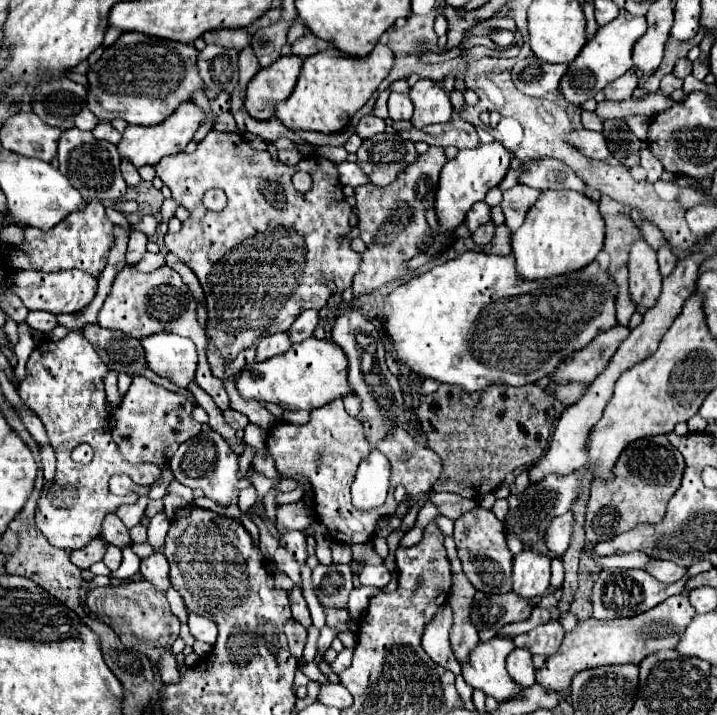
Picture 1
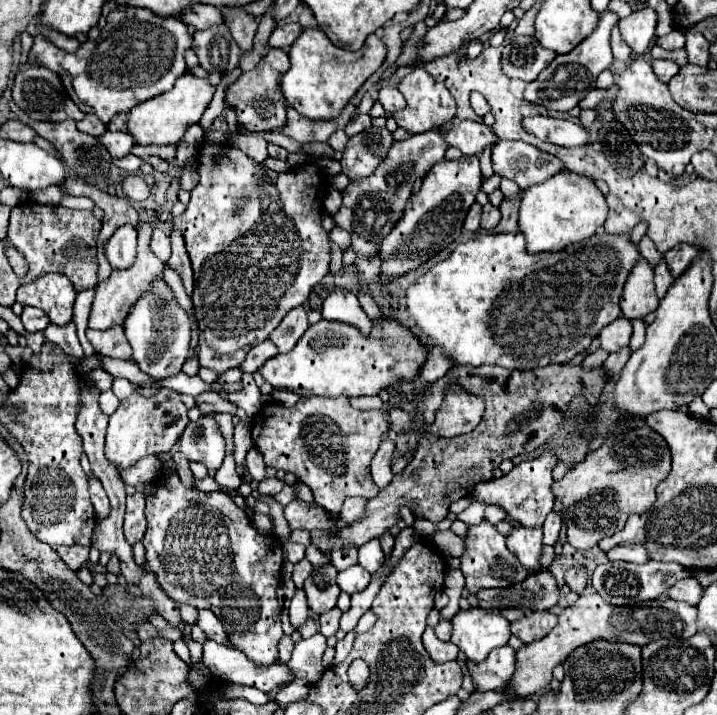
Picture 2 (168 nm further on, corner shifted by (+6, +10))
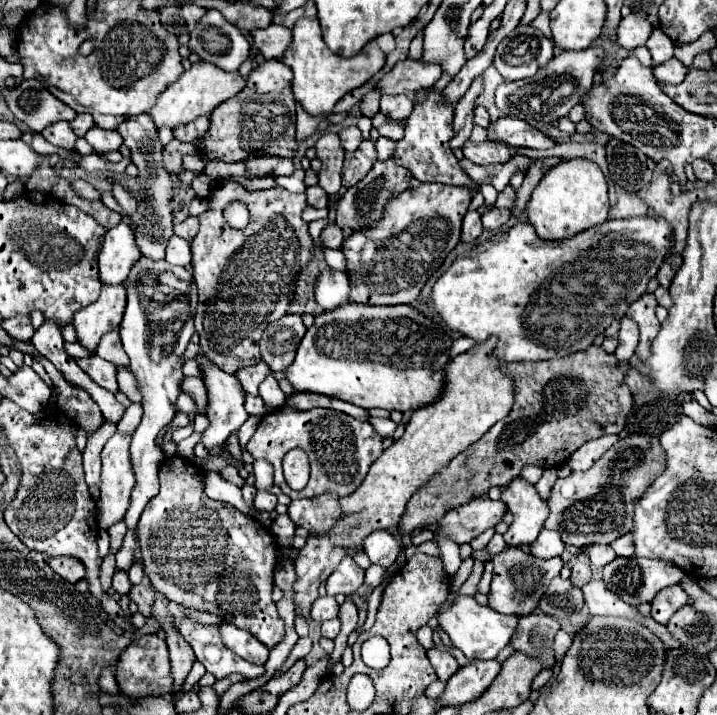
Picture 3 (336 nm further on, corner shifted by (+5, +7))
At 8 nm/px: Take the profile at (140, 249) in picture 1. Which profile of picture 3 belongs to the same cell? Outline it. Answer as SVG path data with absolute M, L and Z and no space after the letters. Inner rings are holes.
M124 218L116 228L106 232L102 250L98 254L98 272L102 284L122 284L140 258L140 250L134 244L134 234Z

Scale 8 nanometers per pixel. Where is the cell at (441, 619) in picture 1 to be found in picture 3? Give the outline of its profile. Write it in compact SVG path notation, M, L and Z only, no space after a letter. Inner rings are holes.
M430 648L428 650L428 660L434 666L434 670L436 670L436 674L438 674L438 678L442 682L446 682L460 668L460 664L456 662L456 658L450 652L446 652L446 650Z

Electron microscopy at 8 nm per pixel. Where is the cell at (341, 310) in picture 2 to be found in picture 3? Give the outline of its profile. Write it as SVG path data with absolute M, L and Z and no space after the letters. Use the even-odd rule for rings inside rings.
M324 270L318 274L314 296L322 308L336 308L346 304L348 292L350 292L350 282L344 272Z

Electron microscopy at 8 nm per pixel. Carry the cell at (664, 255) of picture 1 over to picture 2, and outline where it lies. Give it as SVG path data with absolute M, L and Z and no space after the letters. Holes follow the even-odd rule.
M661 257L661 261L655 265L655 287L657 287L657 295L659 299L665 297L667 289L673 285L673 275L669 273L669 267L665 265L665 259Z

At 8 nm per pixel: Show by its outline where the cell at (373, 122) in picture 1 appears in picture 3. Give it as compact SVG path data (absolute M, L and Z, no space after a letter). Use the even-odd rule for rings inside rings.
M356 126L342 128L338 136L340 136L340 144L342 144L342 148L346 152L354 152L360 146L360 142L362 142L362 134L360 134L360 130Z

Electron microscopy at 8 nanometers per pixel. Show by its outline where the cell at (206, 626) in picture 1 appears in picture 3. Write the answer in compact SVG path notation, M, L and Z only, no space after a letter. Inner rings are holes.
M226 622L226 624L220 626L220 634L222 634L224 644L232 652L236 652L238 656L242 656L244 660L248 660L252 664L258 664L258 666L264 666L266 664L270 650L258 638L254 638L250 632L240 630L234 624L228 624Z

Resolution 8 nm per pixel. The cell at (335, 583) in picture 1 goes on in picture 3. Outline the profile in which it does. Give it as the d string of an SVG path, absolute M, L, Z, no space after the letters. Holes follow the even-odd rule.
M322 596L316 598L312 604L312 620L316 622L324 622L324 620L332 620L338 616L338 602L332 596Z

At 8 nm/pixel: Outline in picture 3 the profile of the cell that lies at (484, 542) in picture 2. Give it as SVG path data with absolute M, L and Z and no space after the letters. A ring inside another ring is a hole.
M506 548L504 552L496 554L492 558L494 568L494 578L490 584L490 592L488 592L488 606L500 614L514 614L514 616L522 616L522 614L530 614L534 612L534 608L538 606L540 598L544 596L548 584L552 578L556 578L562 570L562 558L550 558L550 560L540 560L534 558L526 552L522 552L520 548Z

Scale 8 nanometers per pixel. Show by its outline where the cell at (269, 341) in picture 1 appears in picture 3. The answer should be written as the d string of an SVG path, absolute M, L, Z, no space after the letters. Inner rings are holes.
M258 362L256 366L248 366L248 368L238 370L236 378L240 380L240 384L246 390L246 394L256 396L258 394L258 386L264 382L264 378L268 376L268 372L270 372L270 368L264 362Z

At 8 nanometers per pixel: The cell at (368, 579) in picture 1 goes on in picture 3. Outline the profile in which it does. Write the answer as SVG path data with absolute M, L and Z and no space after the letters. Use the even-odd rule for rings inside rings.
M374 530L364 540L364 552L372 560L372 564L380 564L380 566L388 568L394 564L396 556L400 554L400 542L388 530Z

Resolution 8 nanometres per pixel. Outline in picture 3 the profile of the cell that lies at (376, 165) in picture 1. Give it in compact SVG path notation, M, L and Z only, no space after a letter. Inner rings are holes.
M364 140L358 146L358 150L354 150L352 154L346 152L344 170L342 170L342 186L350 188L358 184L370 172L374 162L376 162L376 146L372 140Z

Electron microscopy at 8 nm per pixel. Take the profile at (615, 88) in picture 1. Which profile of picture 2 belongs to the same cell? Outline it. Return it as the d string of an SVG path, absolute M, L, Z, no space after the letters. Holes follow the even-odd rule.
M617 27L611 33L611 49L613 49L613 55L615 55L615 63L625 67L625 63L629 63L629 59L631 59L631 47L621 39Z

